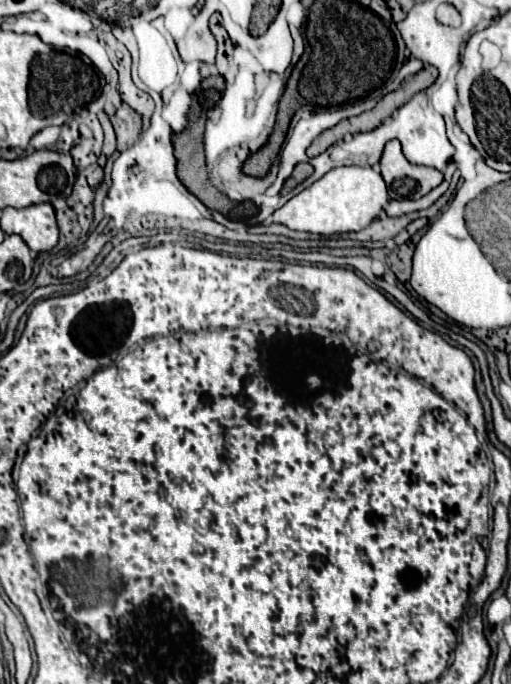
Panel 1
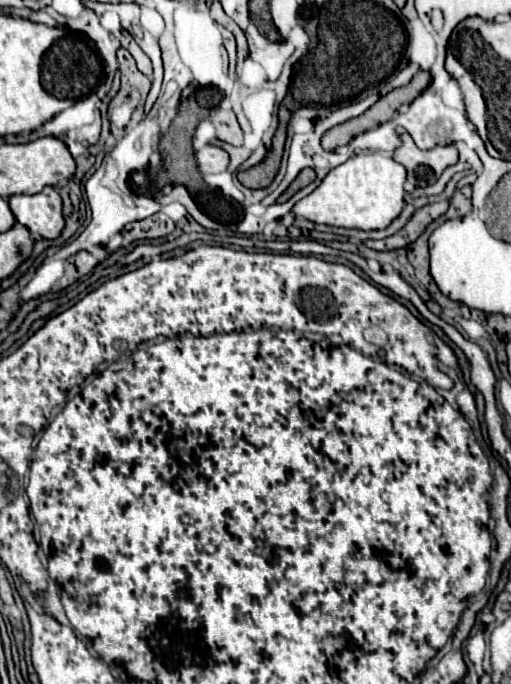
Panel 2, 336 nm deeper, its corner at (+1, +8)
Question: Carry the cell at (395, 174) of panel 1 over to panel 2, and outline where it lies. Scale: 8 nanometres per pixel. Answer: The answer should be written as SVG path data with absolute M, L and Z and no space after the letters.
M402 133L402 147L394 151L394 161L402 163L408 171L406 189L412 191L416 187L426 187L436 183L442 171L458 161L458 149L454 145L434 147L434 149L418 149L408 133Z

